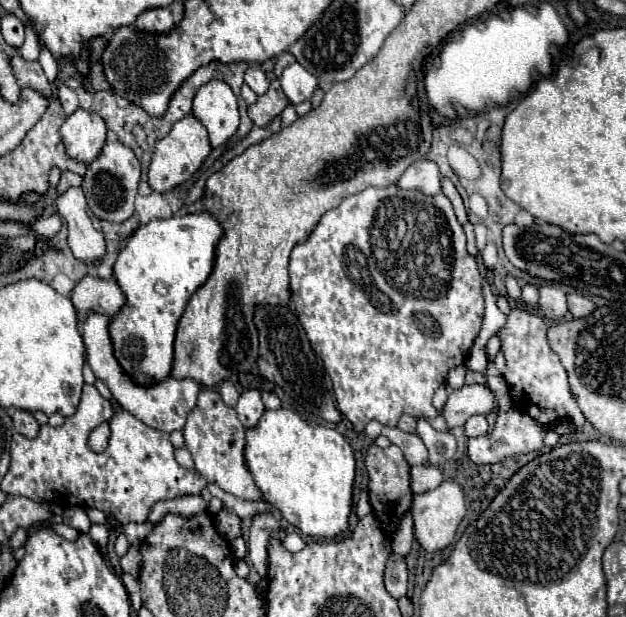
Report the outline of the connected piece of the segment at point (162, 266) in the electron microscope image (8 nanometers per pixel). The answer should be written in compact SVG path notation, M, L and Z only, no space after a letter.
M187 213L187 215L173 215L169 219L153 219L147 225L139 227L127 241L127 247L117 255L113 275L127 295L127 303L123 305L121 313L111 319L109 331L113 339L115 357L121 363L121 367L139 383L149 385L153 381L161 381L169 377L171 363L173 363L173 339L175 339L175 327L185 311L185 305L189 297L209 279L215 263L215 249L217 243L223 237L221 223L209 215L203 213Z

